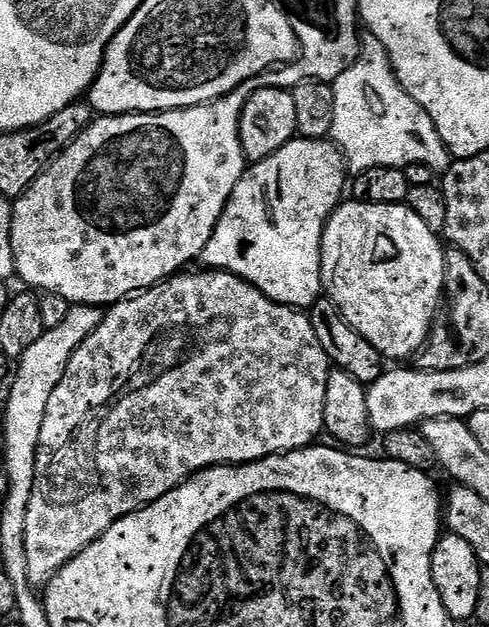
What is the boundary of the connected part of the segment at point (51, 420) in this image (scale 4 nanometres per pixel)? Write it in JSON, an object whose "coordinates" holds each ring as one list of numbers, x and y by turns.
{"coordinates":[[184,270,176,275,169,276,167,279,162,280,161,283,154,284,151,288,145,288,142,292,136,292,135,295,119,301,118,304,110,305,106,309,101,326,97,326,97,330,93,330,93,334,89,334,89,338,85,338,85,342,81,342,79,349,69,358,65,374,61,378,61,382,57,382,57,390,53,390,53,395,49,398,49,406,45,406,41,438,35,451,35,477,33,478,33,492,29,498,29,514,25,517,24,536,27,581,32,586,38,586,38,584,39,586,45,586,59,569,68,564,77,554,86,550,94,540,101,538,101,534,105,534,105,530,109,530,109,526,113,526,118,520,129,515,130,512,135,512,139,508,145,507,146,504,157,502,157,498,161,498,166,492,171,492,178,484,182,484,183,481,188,480,195,473,202,472,204,468,218,468,224,464,252,464,253,461,263,460,267,456,277,456,285,452,298,452,301,448,312,447,318,441,315,439,321,436,323,432,323,415,325,414,325,390,327,389,329,374,333,371,333,365,325,354,325,350,321,350,321,342,317,342,317,334,313,331,313,322,310,315,298,308,290,308,287,304,273,302,268,296,261,294,261,290,257,290,252,284,237,278,231,272,191,271]]}

